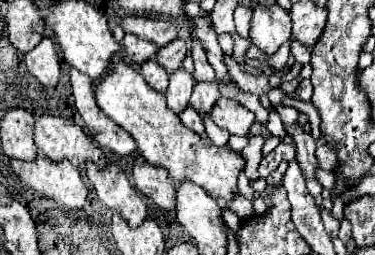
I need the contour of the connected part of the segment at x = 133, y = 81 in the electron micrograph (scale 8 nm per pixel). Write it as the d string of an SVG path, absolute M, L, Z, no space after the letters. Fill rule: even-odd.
M115 58L115 60L113 60L113 66L111 66L111 70L109 70L109 74L107 74L99 84L95 84L95 98L97 98L99 108L101 108L113 122L119 124L121 128L125 128L125 130L133 136L139 154L141 154L149 164L165 168L165 170L169 172L169 176L171 176L173 180L177 180L177 182L185 182L185 180L193 182L195 186L203 188L211 198L233 200L233 198L237 196L237 192L239 192L239 190L237 190L237 178L239 178L239 172L245 168L245 158L243 158L239 152L231 150L229 146L215 146L207 136L199 136L199 134L195 134L193 130L181 126L179 116L167 108L165 96L163 96L161 92L153 90L151 86L147 86L145 78L143 78L137 70L133 70L129 64L125 64L125 62L121 62L119 58Z

